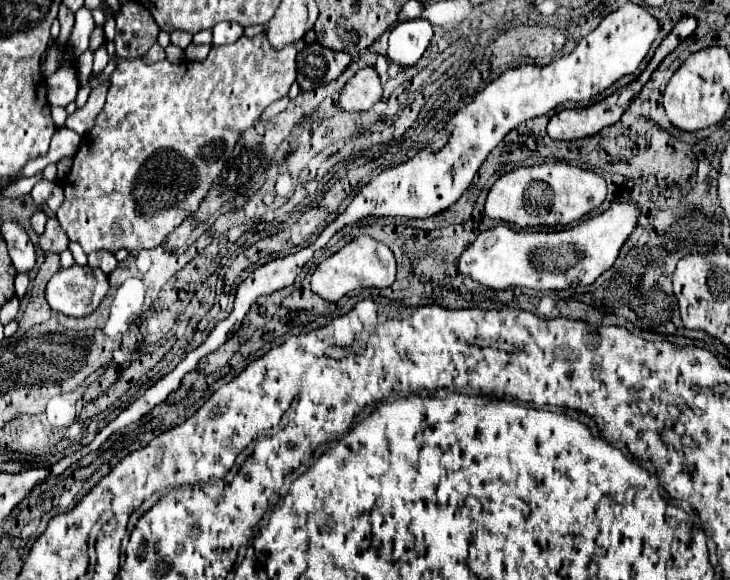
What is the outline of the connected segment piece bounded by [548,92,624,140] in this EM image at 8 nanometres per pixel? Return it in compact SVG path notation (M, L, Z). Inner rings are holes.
M614 92L606 100L588 108L562 110L554 114L548 122L548 136L554 140L578 140L594 136L602 128L616 124L622 112L622 106L618 106L618 92Z

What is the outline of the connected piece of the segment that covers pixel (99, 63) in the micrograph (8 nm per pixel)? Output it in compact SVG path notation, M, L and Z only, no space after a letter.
M102 44L102 46L94 52L94 68L92 68L92 74L100 74L100 72L106 68L108 60L110 60L110 56L108 56L108 52L106 52L106 44Z

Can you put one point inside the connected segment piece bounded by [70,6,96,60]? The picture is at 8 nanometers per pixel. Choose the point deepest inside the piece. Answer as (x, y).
(84, 25)

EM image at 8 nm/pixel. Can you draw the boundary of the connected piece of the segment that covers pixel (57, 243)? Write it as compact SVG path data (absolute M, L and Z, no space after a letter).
M52 216L46 224L44 234L40 236L40 248L44 252L62 252L68 248L68 236L66 232L62 232L62 226L58 224L58 220Z

